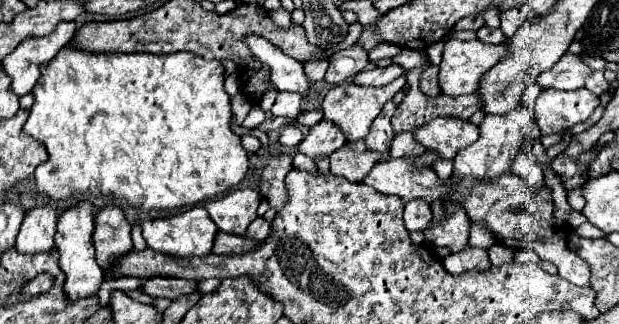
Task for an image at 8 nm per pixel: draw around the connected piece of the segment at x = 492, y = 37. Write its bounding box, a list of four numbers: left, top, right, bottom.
[478,25,508,43]

